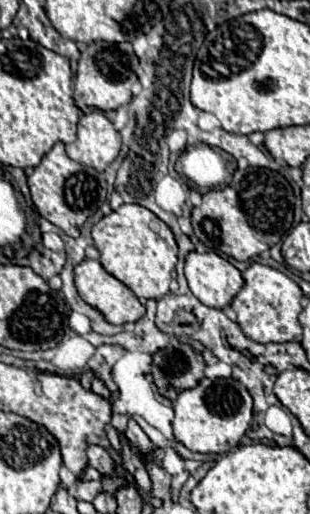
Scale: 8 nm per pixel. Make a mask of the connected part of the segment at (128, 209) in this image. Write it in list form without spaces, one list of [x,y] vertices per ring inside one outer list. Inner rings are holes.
[[[121,205],[93,227],[91,237],[95,249],[101,253],[99,261],[105,271],[125,283],[141,301],[161,299],[169,293],[177,263],[177,243],[171,229],[149,209],[141,205]]]

